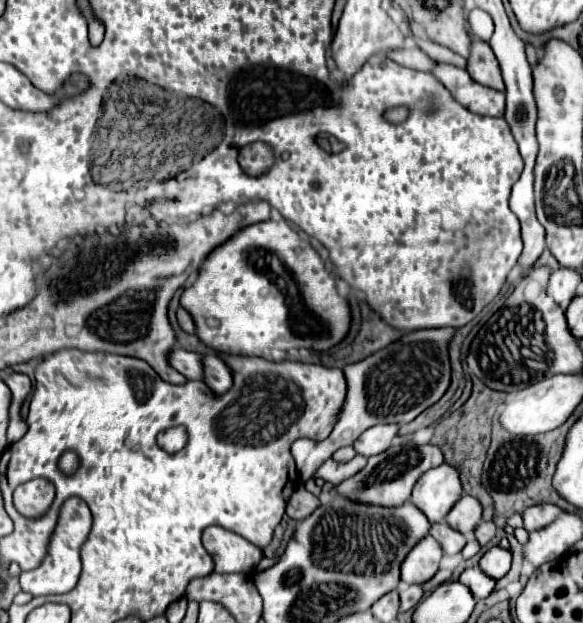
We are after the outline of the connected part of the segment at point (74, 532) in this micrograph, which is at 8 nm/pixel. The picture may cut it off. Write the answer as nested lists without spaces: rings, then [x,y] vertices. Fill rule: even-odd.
[[[71,497],[62,505],[59,519],[49,542],[49,551],[43,563],[35,571],[23,571],[21,573],[21,587],[23,591],[37,595],[63,595],[67,591],[73,591],[79,583],[81,575],[81,557],[79,549],[87,541],[92,527],[92,515],[89,507],[79,499]]]

